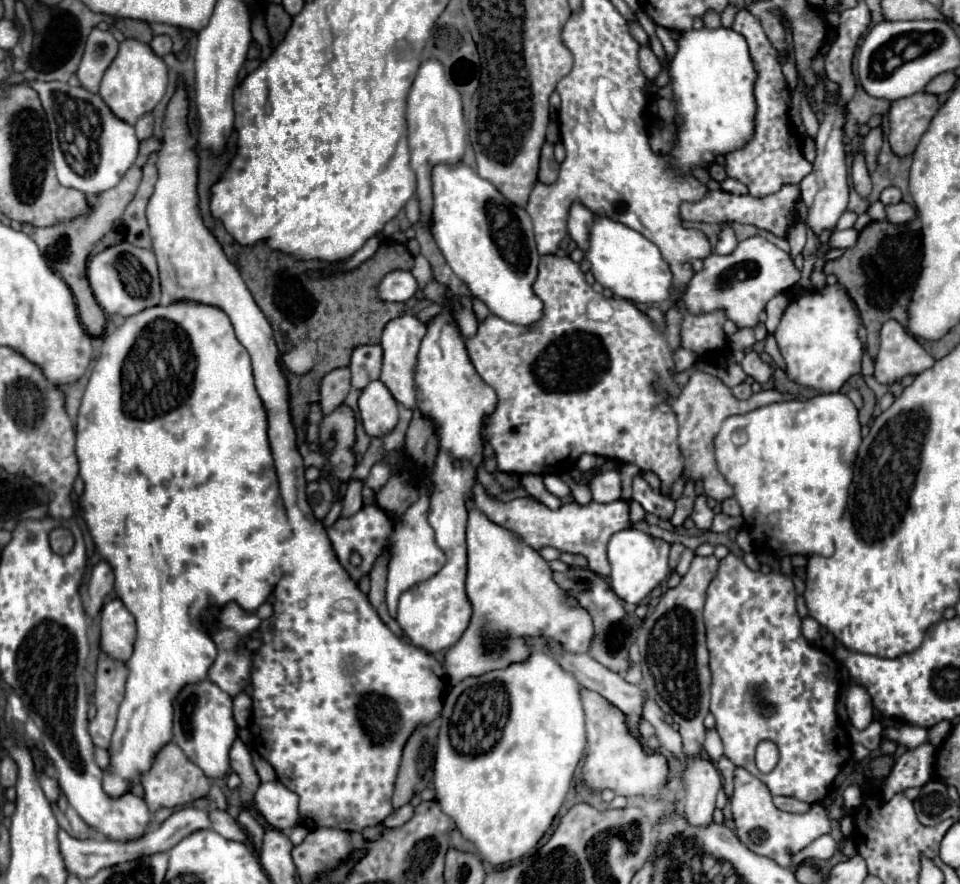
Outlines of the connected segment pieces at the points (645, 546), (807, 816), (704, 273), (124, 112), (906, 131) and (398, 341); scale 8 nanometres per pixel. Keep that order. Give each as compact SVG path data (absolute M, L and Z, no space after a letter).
M636 528L616 532L608 542L608 560L612 566L610 586L612 590L628 604L640 604L660 582L670 574L668 570L668 552L670 544L660 538L652 538Z
M744 768L734 770L734 796L730 800L730 806L732 806L736 834L738 834L740 842L748 850L752 850L760 856L766 856L766 858L778 862L780 866L790 866L792 858L800 850L810 846L818 836L830 834L830 820L828 820L822 804L812 804L810 810L804 814L782 812L772 804L770 790Z
M752 236L742 240L728 256L708 256L702 270L696 272L688 282L682 302L692 314L710 314L722 310L726 318L736 324L736 328L754 328L760 322L760 312L764 312L768 300L792 288L798 278L800 274L796 272L790 254L782 252L760 236Z
M126 38L120 44L118 56L108 66L102 84L100 84L100 96L110 106L110 110L122 118L124 122L134 124L144 112L150 112L164 96L168 84L168 68L160 56L154 54L154 50L140 40Z
M918 92L914 96L900 98L890 104L888 142L896 156L904 158L914 154L922 134L928 130L938 108L940 108L938 96L926 92Z
M404 314L400 318L394 318L386 324L382 332L382 348L384 348L384 364L380 380L386 384L386 388L392 392L392 396L404 406L414 410L416 408L416 386L414 386L414 362L418 360L418 346L422 338L426 336L426 324L412 314Z

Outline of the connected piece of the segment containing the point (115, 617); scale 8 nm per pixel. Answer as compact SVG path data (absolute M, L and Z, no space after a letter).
M120 598L104 604L100 612L100 642L108 656L118 660L128 660L132 656L132 644L136 638L136 622L130 610Z

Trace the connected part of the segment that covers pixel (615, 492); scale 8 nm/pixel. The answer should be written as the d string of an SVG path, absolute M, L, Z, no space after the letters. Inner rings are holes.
M614 470L594 476L588 486L596 502L614 502L620 498L620 476Z

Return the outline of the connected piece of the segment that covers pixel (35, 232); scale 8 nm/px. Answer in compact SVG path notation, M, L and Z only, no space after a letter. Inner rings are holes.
M132 166L122 182L118 186L114 186L114 190L106 190L106 194L94 194L94 196L86 196L88 198L88 204L90 204L90 212L88 214L80 214L78 218L72 218L70 222L60 222L60 224L54 224L54 226L46 226L46 228L34 228L30 224L24 224L22 230L32 238L36 240L42 256L46 258L46 264L58 274L62 276L62 280L70 286L72 294L74 294L74 300L76 300L76 308L78 308L78 318L84 326L84 330L92 336L92 338L98 338L104 334L104 326L106 326L106 314L102 312L102 308L96 304L94 296L92 296L92 290L88 286L88 280L86 280L86 260L88 260L88 254L90 250L94 248L94 244L114 226L114 222L124 214L126 206L130 204L130 200L134 198L138 186L140 186L140 180L142 180L142 168L140 166Z

